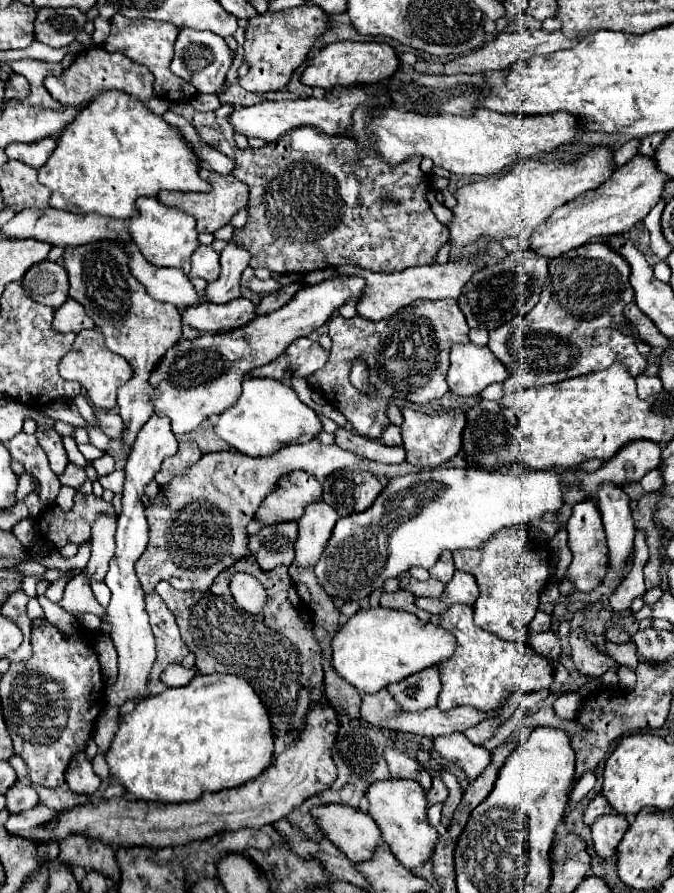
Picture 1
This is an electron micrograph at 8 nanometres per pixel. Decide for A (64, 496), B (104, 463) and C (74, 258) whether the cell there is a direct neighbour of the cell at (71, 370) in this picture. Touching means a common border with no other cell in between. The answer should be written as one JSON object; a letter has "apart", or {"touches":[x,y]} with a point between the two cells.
{"A":"apart","B":"apart","C":{"touches":[122,357]}}

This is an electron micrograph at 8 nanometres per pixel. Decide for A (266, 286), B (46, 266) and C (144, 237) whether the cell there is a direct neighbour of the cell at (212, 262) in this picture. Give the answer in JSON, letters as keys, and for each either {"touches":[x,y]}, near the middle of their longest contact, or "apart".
{"A":"apart","B":"apart","C":{"touches":[190,259]}}

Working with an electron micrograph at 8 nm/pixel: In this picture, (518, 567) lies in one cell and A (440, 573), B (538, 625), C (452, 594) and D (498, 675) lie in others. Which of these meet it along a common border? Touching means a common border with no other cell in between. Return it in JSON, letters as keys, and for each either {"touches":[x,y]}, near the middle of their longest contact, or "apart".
{"A":{"touches":[453,561]},"B":{"touches":[530,622]},"C":{"touches":[475,580]},"D":{"touches":[492,633]}}

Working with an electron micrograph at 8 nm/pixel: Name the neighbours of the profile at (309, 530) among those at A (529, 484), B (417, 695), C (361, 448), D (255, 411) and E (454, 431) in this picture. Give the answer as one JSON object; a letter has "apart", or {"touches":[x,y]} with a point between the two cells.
{"A":{"touches":[327,541]},"B":"apart","C":"apart","D":"apart","E":"apart"}

